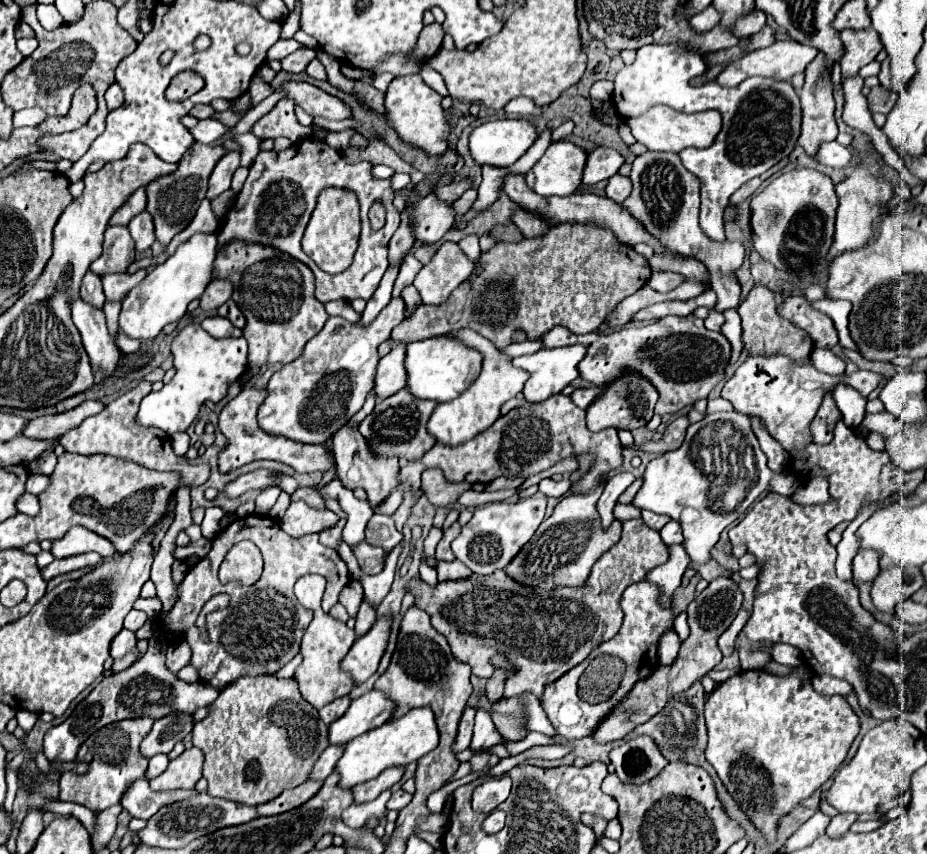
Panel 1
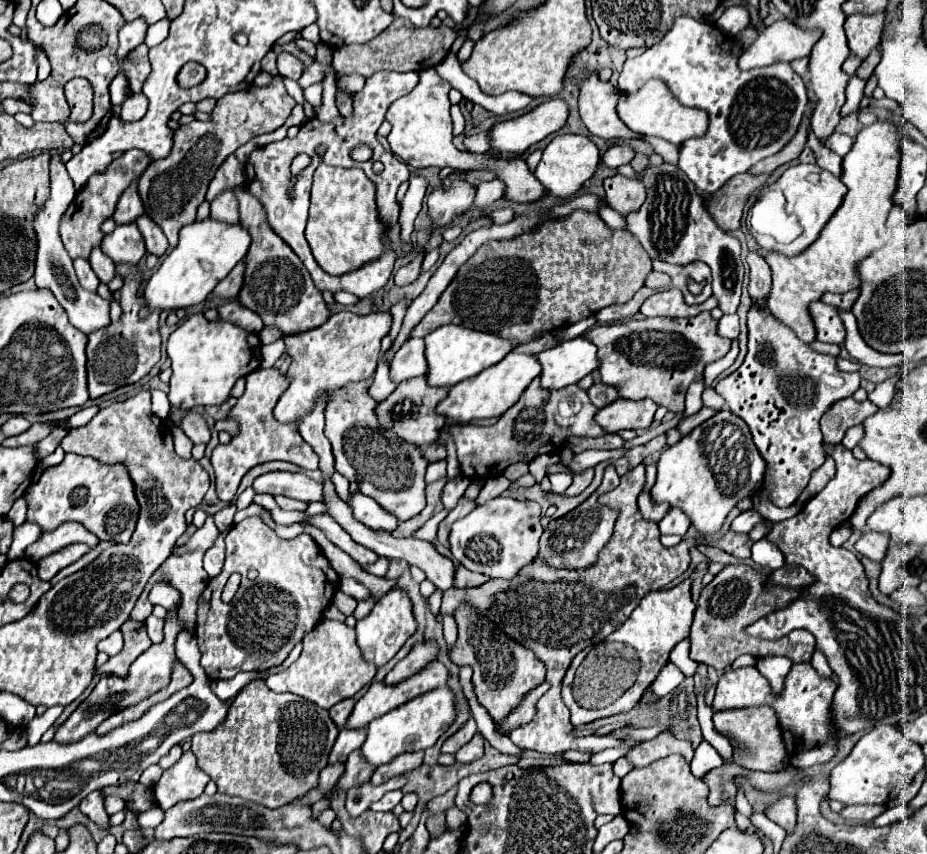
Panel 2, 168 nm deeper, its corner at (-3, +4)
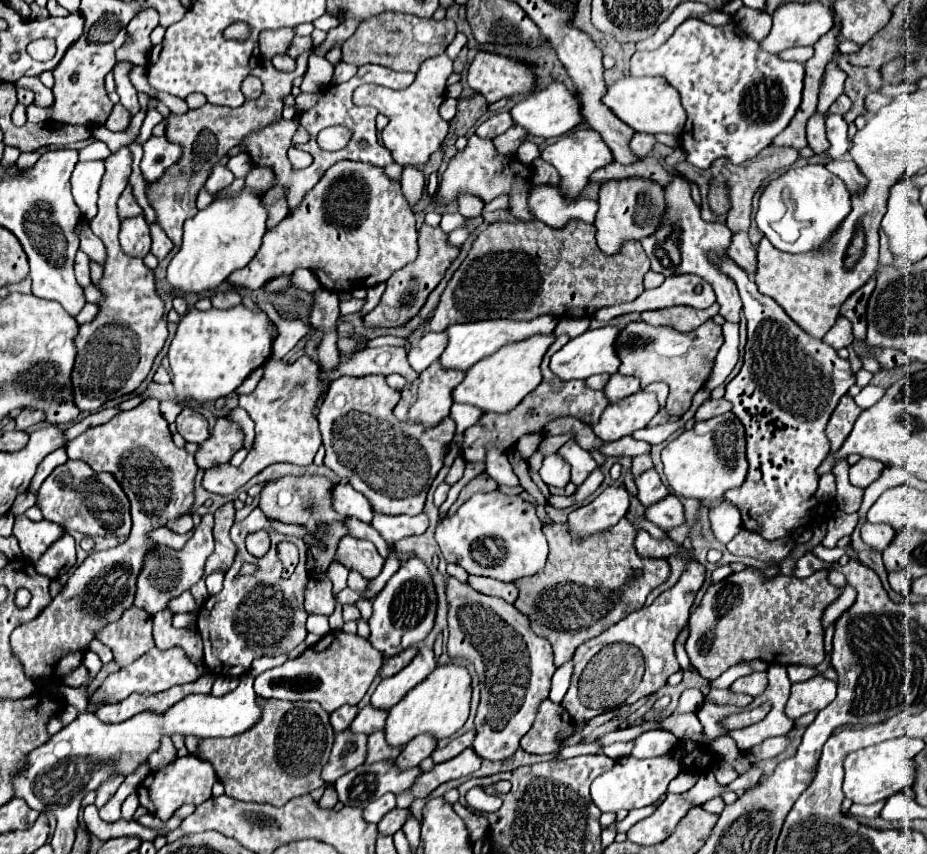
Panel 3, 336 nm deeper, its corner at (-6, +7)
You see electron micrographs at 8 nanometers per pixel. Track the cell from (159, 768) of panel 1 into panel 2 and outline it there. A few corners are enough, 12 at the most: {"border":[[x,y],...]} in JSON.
{"border":[[152,764],[142,772],[139,782],[154,785],[163,770]]}

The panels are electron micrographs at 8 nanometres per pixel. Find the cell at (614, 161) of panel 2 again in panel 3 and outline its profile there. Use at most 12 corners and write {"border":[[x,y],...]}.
{"border":[[634,133],[630,147],[646,157],[656,143],[650,133]]}

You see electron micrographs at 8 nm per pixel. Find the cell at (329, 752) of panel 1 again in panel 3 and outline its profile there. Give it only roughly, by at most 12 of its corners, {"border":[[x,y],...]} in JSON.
{"border":[[366,705],[350,729],[374,733],[384,729],[388,711]]}

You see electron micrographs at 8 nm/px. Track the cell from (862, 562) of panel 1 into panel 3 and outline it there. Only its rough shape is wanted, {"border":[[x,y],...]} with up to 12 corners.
{"border":[[888,523],[862,525],[862,541],[884,551],[896,531]]}

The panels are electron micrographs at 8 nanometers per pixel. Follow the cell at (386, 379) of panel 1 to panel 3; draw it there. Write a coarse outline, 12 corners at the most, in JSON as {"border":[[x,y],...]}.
{"border":[[424,333],[410,353],[410,367],[422,373],[440,359],[446,333]]}

